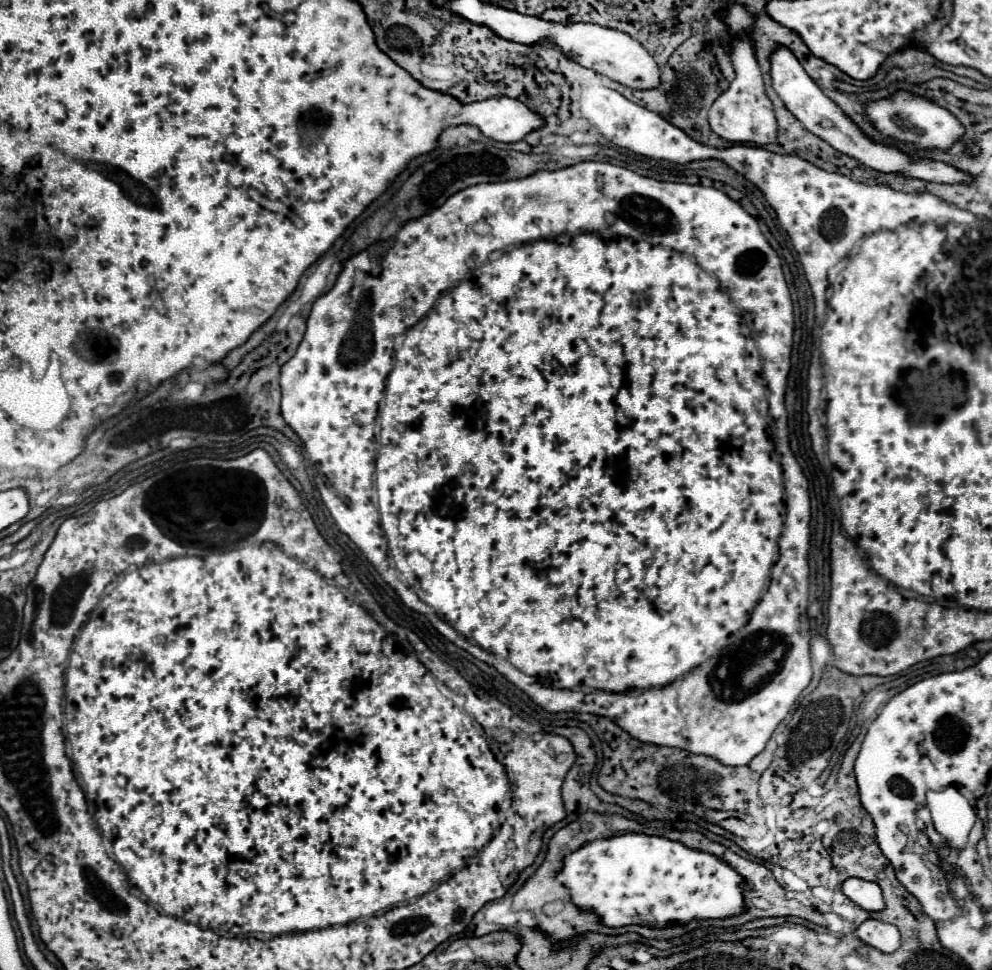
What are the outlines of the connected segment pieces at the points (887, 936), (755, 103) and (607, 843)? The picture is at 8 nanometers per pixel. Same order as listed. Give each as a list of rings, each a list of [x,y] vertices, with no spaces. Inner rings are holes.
[[[867,919],[859,927],[859,939],[871,947],[877,947],[879,951],[885,951],[885,953],[893,953],[901,945],[899,929],[891,923],[879,921],[879,919]]]
[[[747,35],[741,37],[741,41],[733,41],[731,59],[733,59],[737,77],[733,79],[731,87],[711,107],[709,111],[711,129],[725,141],[751,143],[751,145],[765,147],[777,139],[777,123],[773,115],[773,105],[765,95],[764,80],[753,53],[753,43]]]
[[[625,833],[601,841],[593,841],[579,851],[565,857],[565,867],[557,879],[571,891],[573,903],[581,909],[593,909],[601,915],[607,927],[621,925],[655,925],[687,923],[691,919],[723,919],[733,917],[745,909],[743,893],[739,891],[741,875],[729,869],[721,859],[685,847],[683,843],[669,841],[665,837],[647,837],[639,833]]]

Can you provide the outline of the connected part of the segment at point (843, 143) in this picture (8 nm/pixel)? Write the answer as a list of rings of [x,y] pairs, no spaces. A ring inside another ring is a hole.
[[[779,45],[771,57],[771,79],[773,79],[773,89],[777,91],[777,95],[783,99],[783,103],[787,105],[787,109],[803,123],[803,127],[811,133],[815,133],[817,137],[825,139],[829,145],[833,145],[837,151],[855,157],[857,161],[861,161],[863,165],[883,171],[883,173],[905,173],[905,177],[917,177],[923,181],[937,181],[937,183],[957,183],[957,181],[969,181],[969,177],[965,177],[965,173],[961,173],[959,169],[941,163],[941,161],[927,161],[927,159],[911,159],[909,155],[905,155],[903,151],[889,147],[889,145],[881,145],[881,143],[873,143],[869,137],[863,135],[863,131],[819,89],[819,85],[807,75],[807,71],[801,67],[799,59],[793,55],[793,51],[785,45]]]

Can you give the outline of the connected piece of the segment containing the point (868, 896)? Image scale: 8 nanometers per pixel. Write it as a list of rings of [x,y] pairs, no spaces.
[[[851,877],[843,883],[843,891],[851,901],[855,901],[865,911],[881,911],[885,907],[883,893],[875,881]]]

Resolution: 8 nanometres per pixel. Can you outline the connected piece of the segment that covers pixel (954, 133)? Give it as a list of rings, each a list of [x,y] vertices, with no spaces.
[[[895,91],[891,97],[869,101],[865,105],[865,117],[881,135],[905,141],[915,151],[931,151],[931,149],[949,151],[965,135],[963,123],[949,109],[909,91]]]

